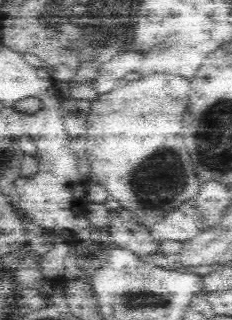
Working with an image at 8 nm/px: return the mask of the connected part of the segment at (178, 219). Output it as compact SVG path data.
M186 203L177 211L170 212L170 215L162 220L160 224L152 227L156 238L178 240L187 242L197 236L203 230L204 224L198 217L198 211L192 208L192 203Z

